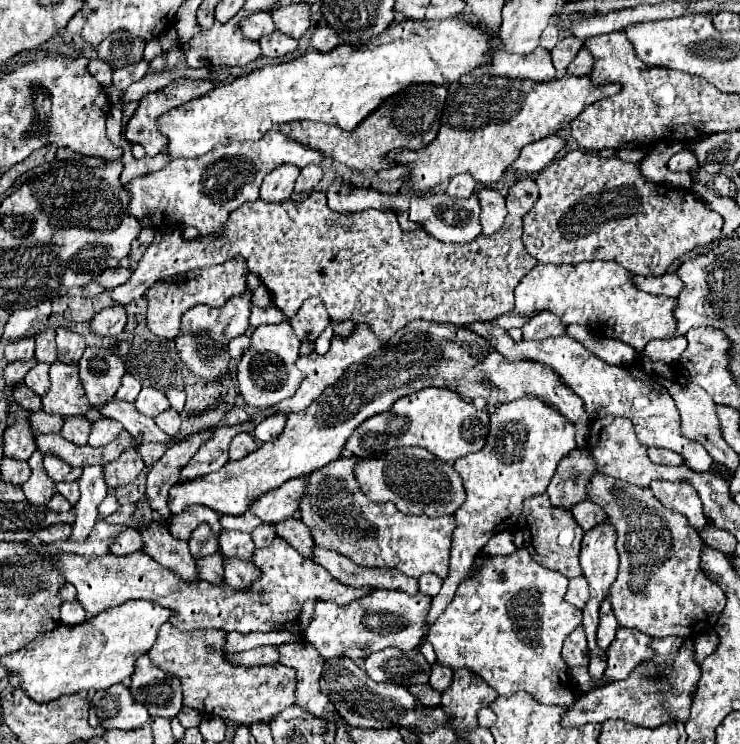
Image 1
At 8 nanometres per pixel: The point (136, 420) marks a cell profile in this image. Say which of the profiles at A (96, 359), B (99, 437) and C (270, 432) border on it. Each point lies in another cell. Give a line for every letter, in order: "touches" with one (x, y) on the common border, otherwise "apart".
A: touches (106, 402)
B: touches (116, 420)
C: apart

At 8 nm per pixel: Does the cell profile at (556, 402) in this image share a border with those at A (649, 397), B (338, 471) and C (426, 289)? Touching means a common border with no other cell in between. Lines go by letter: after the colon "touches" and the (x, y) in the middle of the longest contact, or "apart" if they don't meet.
A: touches (533, 361)
B: touches (324, 465)
C: touches (427, 321)

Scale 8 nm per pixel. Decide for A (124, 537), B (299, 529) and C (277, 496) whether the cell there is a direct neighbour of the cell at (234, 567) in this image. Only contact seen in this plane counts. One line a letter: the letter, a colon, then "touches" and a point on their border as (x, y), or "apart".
A: apart
B: apart
C: apart

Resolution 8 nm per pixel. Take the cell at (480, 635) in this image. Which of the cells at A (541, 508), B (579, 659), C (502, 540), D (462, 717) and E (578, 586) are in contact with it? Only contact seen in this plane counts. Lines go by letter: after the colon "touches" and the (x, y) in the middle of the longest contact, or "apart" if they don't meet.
A: touches (543, 566)
B: touches (562, 646)
C: touches (502, 554)
D: touches (480, 676)
E: touches (568, 601)

